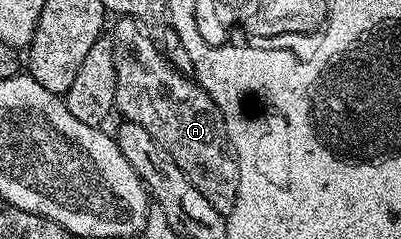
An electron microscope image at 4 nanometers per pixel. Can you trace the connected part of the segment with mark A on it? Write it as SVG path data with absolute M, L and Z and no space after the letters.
M119 17L116 25L109 29L109 36L113 43L113 67L117 71L117 91L115 92L115 109L123 112L122 116L133 123L141 123L141 127L145 127L145 131L149 131L149 135L153 135L153 139L160 145L162 149L169 155L169 159L173 159L173 163L177 163L177 167L181 167L181 171L186 175L196 193L205 195L205 199L209 199L209 203L213 203L213 207L219 213L224 215L233 212L237 203L237 187L239 186L239 162L229 152L228 146L225 144L225 130L223 128L223 116L221 111L213 103L213 99L203 90L199 82L190 76L182 77L169 62L163 58L163 53L142 33L140 22L134 21L131 17Z

